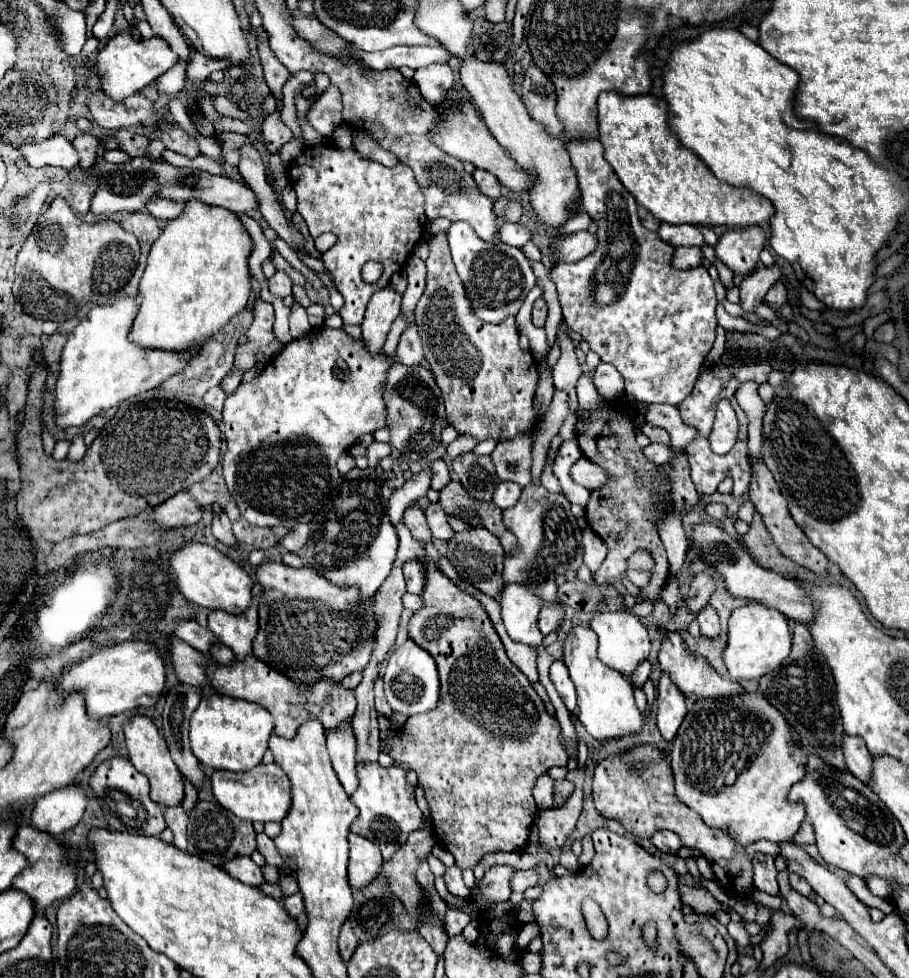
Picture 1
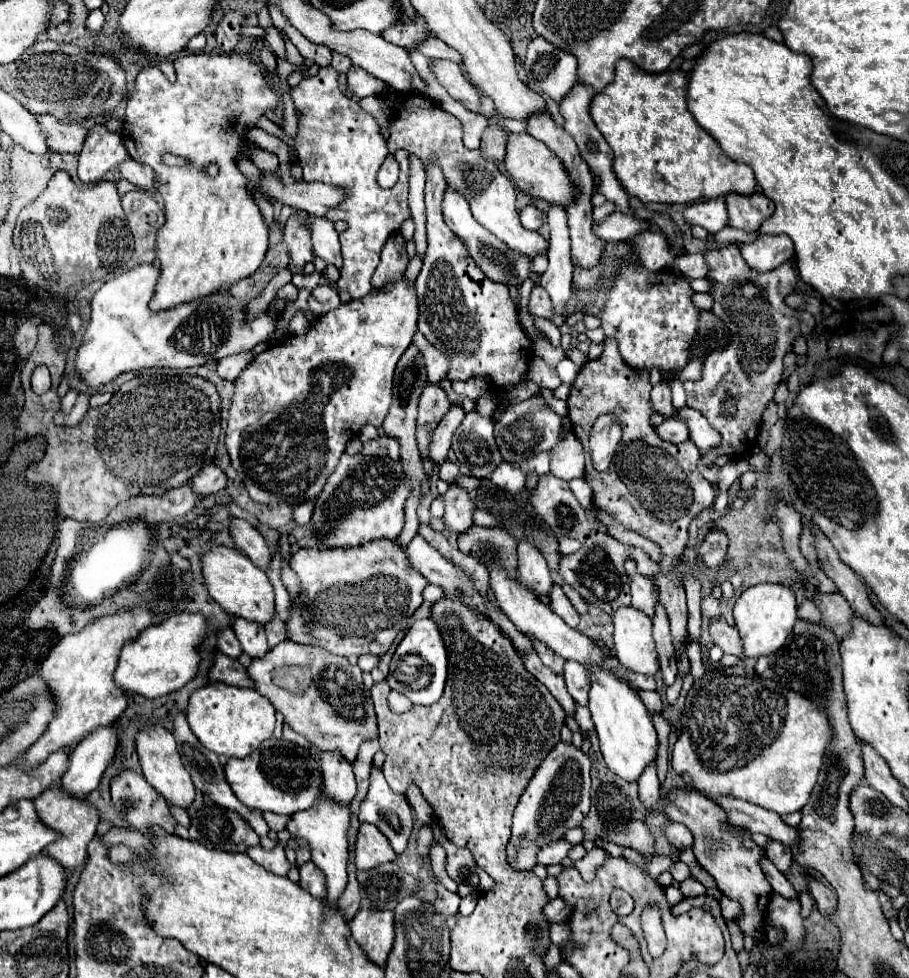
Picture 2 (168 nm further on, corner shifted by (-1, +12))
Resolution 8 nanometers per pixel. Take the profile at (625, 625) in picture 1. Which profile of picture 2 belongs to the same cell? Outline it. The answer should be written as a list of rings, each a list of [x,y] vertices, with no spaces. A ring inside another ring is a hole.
[[[619,607],[613,613],[615,655],[625,669],[655,675],[659,669],[655,643],[651,637],[651,619],[635,607]]]

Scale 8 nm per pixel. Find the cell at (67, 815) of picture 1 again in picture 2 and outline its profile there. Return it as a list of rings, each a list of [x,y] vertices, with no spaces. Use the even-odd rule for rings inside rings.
[[[117,727],[97,729],[87,741],[75,745],[69,753],[67,771],[59,779],[61,789],[71,797],[85,797],[97,789],[105,767],[113,761],[117,749]]]

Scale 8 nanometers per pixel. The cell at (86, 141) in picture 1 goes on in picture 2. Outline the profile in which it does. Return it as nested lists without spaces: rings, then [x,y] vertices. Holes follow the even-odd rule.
[[[41,115],[37,117],[37,121],[43,125],[43,129],[47,131],[49,137],[49,145],[53,151],[59,153],[73,153],[79,155],[87,137],[87,127],[83,127],[81,123],[59,123],[55,121],[55,117],[51,115]]]

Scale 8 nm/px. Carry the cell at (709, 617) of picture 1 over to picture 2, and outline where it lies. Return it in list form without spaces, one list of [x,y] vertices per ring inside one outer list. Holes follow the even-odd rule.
[[[711,617],[709,619],[709,633],[715,645],[719,645],[725,653],[737,655],[741,657],[741,661],[747,661],[747,657],[743,657],[739,653],[739,633],[735,627],[727,625],[727,621],[723,617]]]

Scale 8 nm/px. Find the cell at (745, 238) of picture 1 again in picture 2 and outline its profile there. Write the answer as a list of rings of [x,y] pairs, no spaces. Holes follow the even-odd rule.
[[[733,193],[731,197],[725,197],[725,203],[729,213],[727,225],[747,233],[755,233],[773,213],[771,201],[767,201],[761,193],[753,193],[751,197],[739,197]]]

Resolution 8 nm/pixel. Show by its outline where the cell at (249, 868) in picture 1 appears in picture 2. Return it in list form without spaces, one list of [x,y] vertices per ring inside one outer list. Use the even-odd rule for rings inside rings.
[[[257,845],[257,847],[249,847],[245,853],[247,853],[255,863],[263,865],[267,871],[271,871],[271,873],[275,873],[275,875],[287,875],[287,871],[289,871],[289,867],[291,867],[291,863],[287,861],[285,851],[283,851],[281,845],[277,845],[277,847],[271,849],[271,851],[265,851],[261,845]]]

